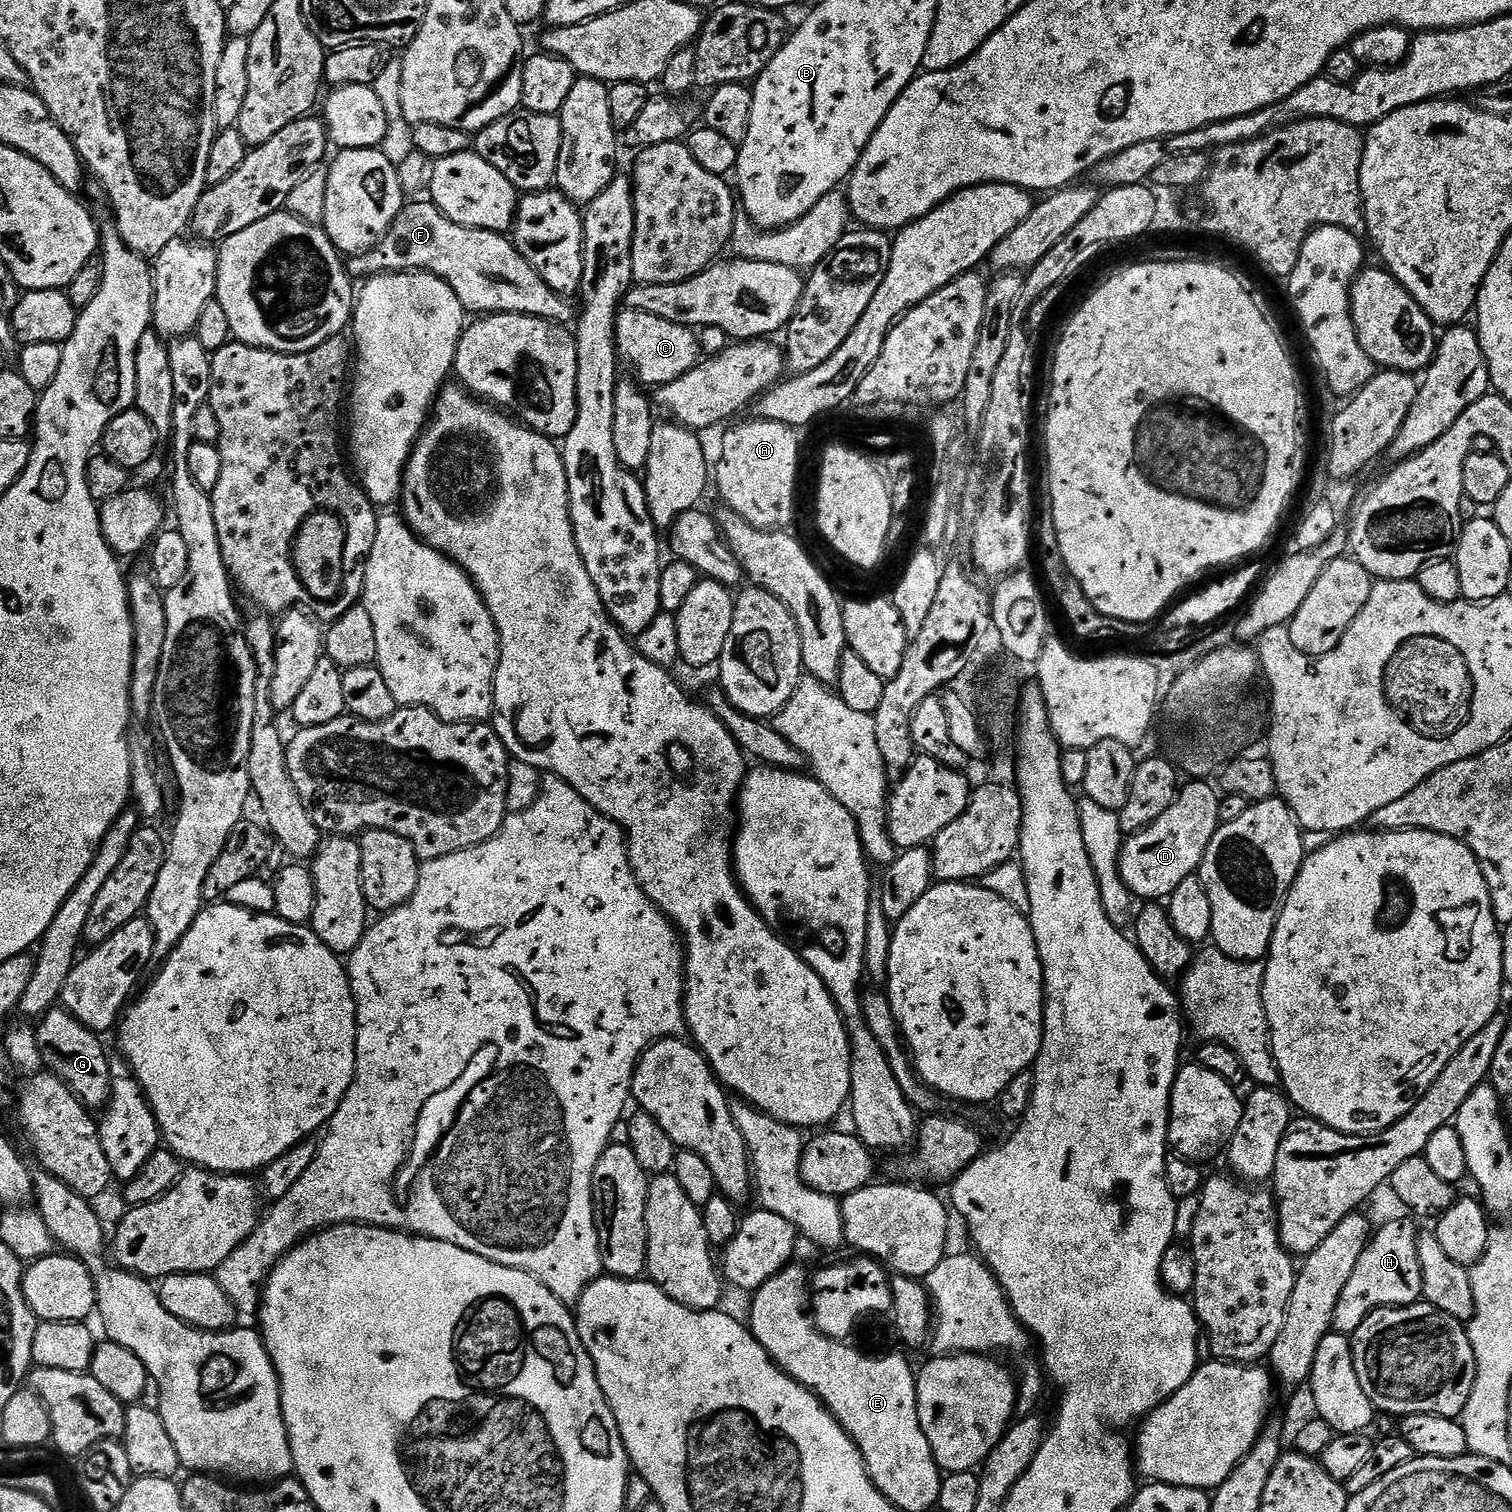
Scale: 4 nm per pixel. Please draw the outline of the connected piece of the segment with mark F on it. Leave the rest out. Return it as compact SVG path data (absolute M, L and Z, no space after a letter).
M431 202L405 203L386 235L368 252L351 257L346 267L353 278L382 276L385 272L432 272L458 294L465 310L476 312L472 314L513 312L553 322L568 322L574 316L574 308L572 312L568 305L571 303L546 286L538 270L518 254L507 235L459 225Z

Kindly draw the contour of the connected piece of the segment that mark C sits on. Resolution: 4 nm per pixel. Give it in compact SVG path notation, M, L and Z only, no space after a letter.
M624 308L616 317L616 350L619 359L632 367L631 375L653 389L682 378L702 360L700 337L693 329L633 308Z

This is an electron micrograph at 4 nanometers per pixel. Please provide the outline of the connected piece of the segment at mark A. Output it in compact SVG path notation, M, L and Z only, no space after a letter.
M763 418L736 424L724 436L720 444L720 461L714 464L714 488L720 491L729 513L735 514L755 528L784 530L792 520L796 508L796 471L800 468L800 440L797 429L782 422L770 422Z

